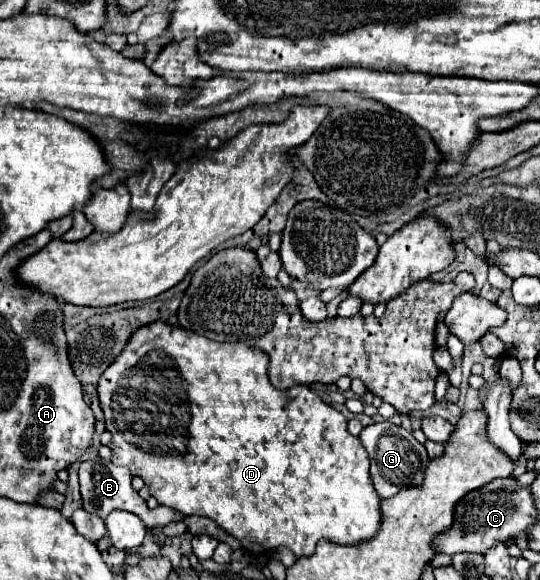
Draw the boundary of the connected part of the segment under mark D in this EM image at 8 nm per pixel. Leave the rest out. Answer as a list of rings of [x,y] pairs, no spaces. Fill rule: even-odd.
[[[155,321],[147,327],[141,327],[133,335],[133,341],[129,341],[125,353],[121,353],[121,357],[117,357],[117,361],[113,361],[113,365],[109,365],[109,369],[101,375],[97,391],[101,409],[105,413],[107,429],[113,435],[113,441],[109,445],[113,451],[111,461],[115,465],[129,467],[131,475],[139,475],[149,485],[151,495],[161,505],[181,511],[183,515],[203,515],[213,519],[229,535],[237,537],[241,545],[251,553],[257,553],[257,545],[263,547],[263,551],[287,547],[293,551],[295,557],[305,557],[315,551],[315,543],[319,539],[339,545],[357,545],[373,539],[381,529],[381,497],[373,487],[369,473],[369,457],[359,437],[353,437],[347,431],[347,419],[337,409],[323,403],[307,385],[295,385],[287,390],[275,389],[267,379],[267,357],[265,353],[261,353],[261,349],[253,349],[241,343],[215,343],[181,327]]]

